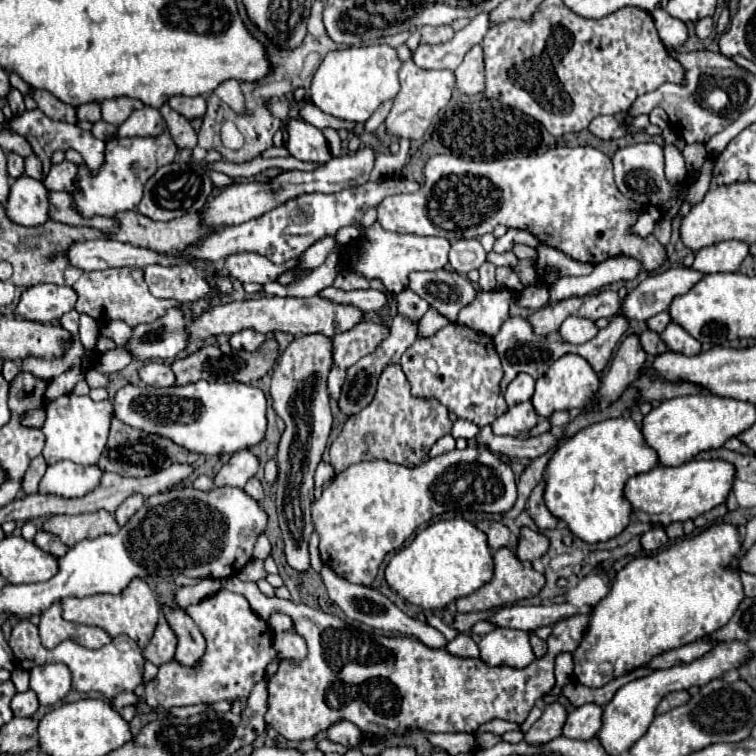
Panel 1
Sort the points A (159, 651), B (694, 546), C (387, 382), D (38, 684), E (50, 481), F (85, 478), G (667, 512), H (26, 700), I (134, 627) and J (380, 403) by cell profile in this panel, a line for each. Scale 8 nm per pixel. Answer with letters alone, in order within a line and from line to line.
A
B
C J
D
E F
G
H
I

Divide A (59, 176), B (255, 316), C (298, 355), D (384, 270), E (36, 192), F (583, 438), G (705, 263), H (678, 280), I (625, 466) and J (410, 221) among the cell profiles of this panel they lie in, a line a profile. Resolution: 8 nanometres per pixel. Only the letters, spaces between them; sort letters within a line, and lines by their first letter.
A
B
C
D
E
F I
G
H
J

